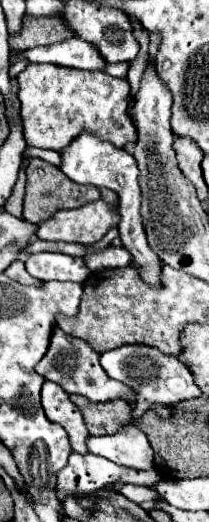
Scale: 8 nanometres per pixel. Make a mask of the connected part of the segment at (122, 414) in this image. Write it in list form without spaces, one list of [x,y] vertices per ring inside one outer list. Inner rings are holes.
[[[72,395],[70,399],[80,409],[90,435],[114,435],[132,419],[132,407],[126,401],[92,403],[78,395]]]

